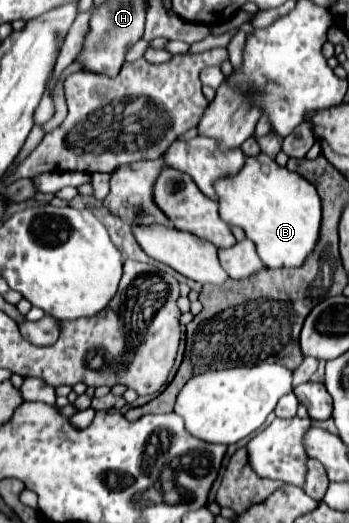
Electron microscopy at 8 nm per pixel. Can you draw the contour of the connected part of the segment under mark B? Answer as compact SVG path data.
M260 153L258 157L248 157L238 175L216 181L216 193L220 195L220 217L228 225L244 229L266 267L298 269L312 255L320 237L322 203L316 187L298 173L280 167L274 159Z

